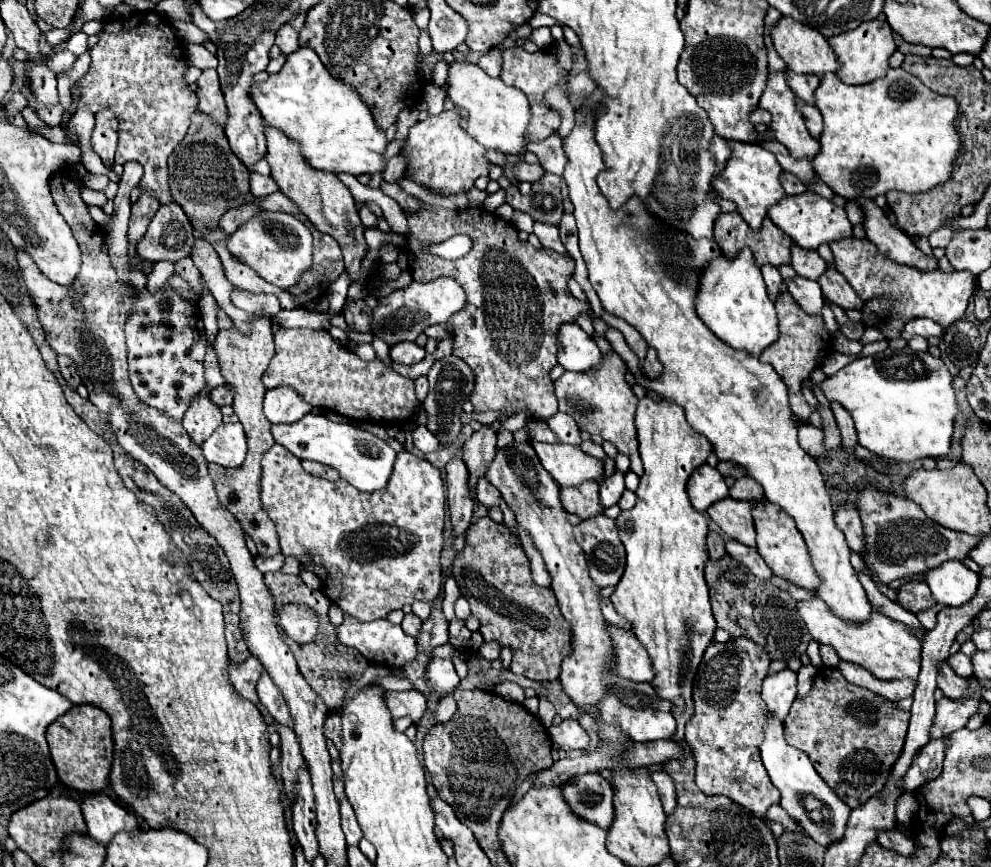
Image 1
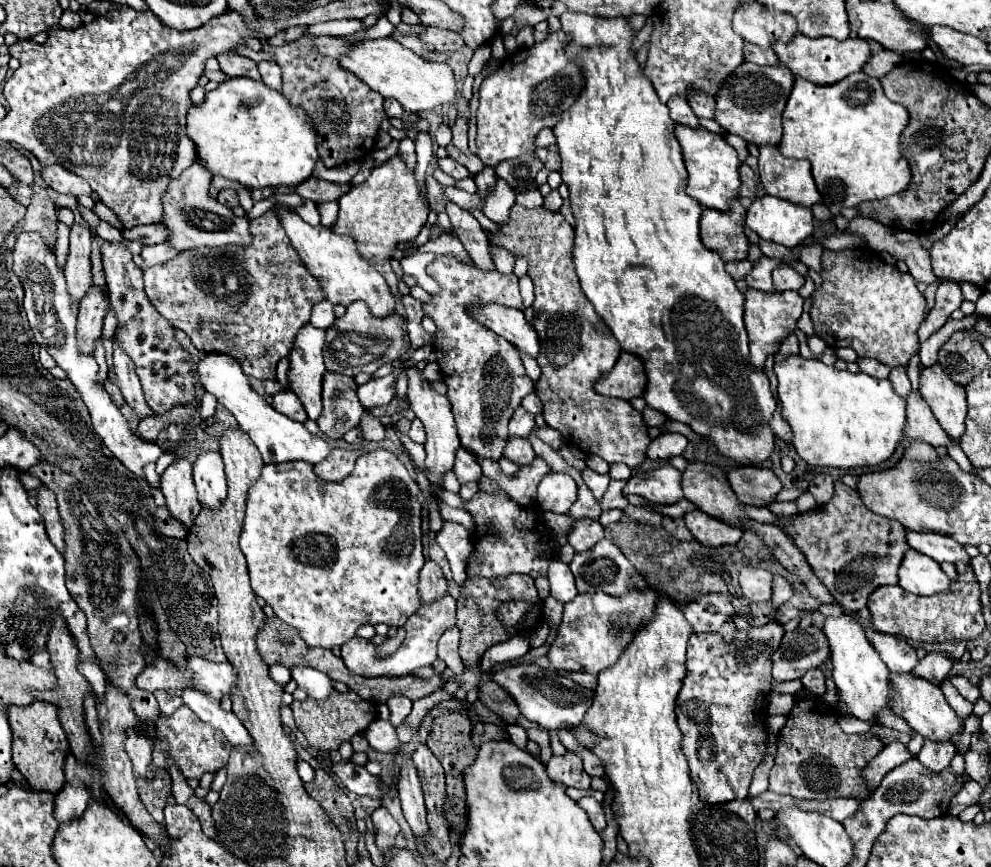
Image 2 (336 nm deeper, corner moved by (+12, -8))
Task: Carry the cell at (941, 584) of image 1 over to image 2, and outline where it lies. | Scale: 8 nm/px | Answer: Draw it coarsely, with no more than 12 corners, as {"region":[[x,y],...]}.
{"region":[[908,550],[898,584],[918,596],[940,594],[950,578],[940,564]]}

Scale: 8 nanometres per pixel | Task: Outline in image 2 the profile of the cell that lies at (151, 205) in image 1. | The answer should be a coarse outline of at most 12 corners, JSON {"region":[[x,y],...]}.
{"region":[[92,286],[78,310],[76,338],[94,356],[100,340],[104,294]]}

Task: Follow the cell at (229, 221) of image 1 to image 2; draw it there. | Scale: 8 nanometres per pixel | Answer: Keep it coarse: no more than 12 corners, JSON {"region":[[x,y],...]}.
{"region":[[166,242],[144,246],[142,270],[164,264],[178,254]]}

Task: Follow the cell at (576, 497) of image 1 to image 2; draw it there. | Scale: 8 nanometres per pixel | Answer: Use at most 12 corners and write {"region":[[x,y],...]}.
{"region":[[576,520],[568,544],[586,552],[604,536],[596,520]]}

